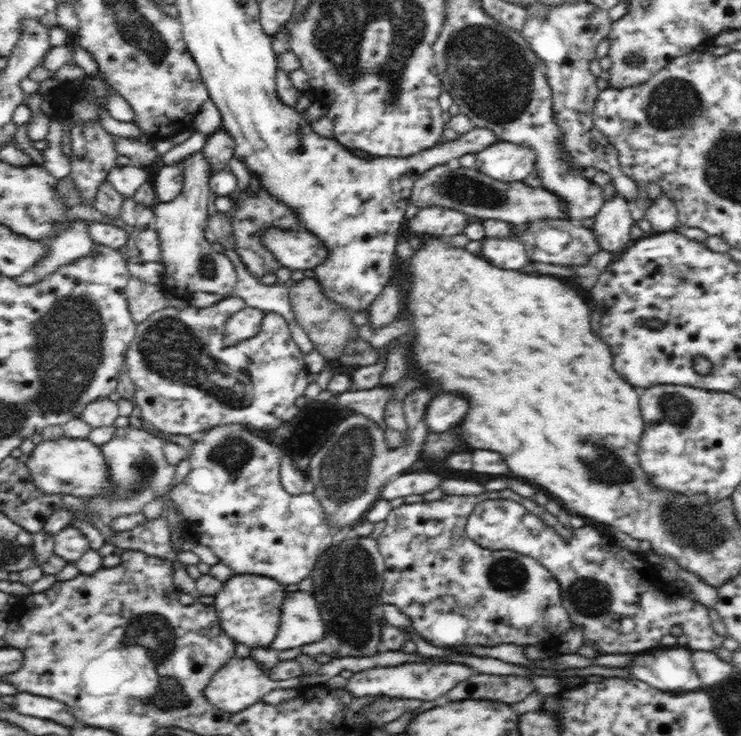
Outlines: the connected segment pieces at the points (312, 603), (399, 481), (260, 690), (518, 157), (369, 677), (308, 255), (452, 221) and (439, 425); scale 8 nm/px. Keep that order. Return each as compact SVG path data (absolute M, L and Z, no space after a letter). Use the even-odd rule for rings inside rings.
M288 592L282 602L280 626L273 640L274 650L303 647L328 634L315 597L307 592Z
M407 471L390 479L380 491L379 498L390 501L394 498L410 496L410 494L423 495L425 492L438 488L441 481L440 476L436 474Z
M250 656L232 657L213 674L212 680L204 688L204 695L208 697L208 702L216 705L216 708L226 713L239 713L253 704L262 702L262 698L275 688L299 688L298 682L300 682L300 677L289 678L284 682L273 679Z
M498 141L477 152L476 169L502 182L523 181L532 171L536 155L532 147Z
M406 662L397 666L372 667L355 672L346 684L346 689L356 697L386 695L396 699L435 700L452 690L456 684L474 674L472 666L456 662L434 663Z
M268 228L260 235L262 235L262 245L270 249L272 257L276 257L276 261L282 267L291 270L310 270L316 268L321 262L324 262L324 259L328 258L328 247L324 245L324 241L320 241L320 237L316 237L310 231Z
M430 205L429 207L419 208L415 217L409 218L402 231L409 236L421 236L423 234L436 234L436 236L446 237L460 234L470 223L472 218L460 211L447 209L442 206Z
M440 394L436 396L426 412L426 424L432 432L444 432L458 424L468 410L468 400L460 398L458 394Z

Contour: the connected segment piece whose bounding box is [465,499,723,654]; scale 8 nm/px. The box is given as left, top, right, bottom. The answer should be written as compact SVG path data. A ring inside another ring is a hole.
M490 499L479 502L468 516L465 531L468 538L484 548L513 550L535 558L557 578L561 586L563 605L569 614L572 624L583 630L585 643L602 654L634 654L654 646L660 646L660 640L670 634L672 626L680 626L688 638L687 648L713 652L722 647L723 637L718 635L708 617L704 605L679 595L659 576L654 566L647 561L646 555L632 553L616 544L609 534L598 530L598 527L583 526L573 529L572 538L564 541L550 525L547 525L534 513L516 501Z

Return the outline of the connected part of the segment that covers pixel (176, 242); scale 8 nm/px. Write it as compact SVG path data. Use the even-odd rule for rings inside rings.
M202 150L179 159L183 170L183 189L169 203L159 203L153 208L155 218L150 228L156 229L160 237L160 263L164 265L163 284L174 296L187 298L193 292L206 292L226 298L238 277L236 266L226 253L214 250L204 237L204 228L208 226L207 206L210 202L209 185L210 161Z

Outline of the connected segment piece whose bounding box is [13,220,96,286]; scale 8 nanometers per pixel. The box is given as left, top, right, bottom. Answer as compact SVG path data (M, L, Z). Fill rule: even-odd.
M77 220L68 226L68 230L47 240L48 254L36 262L30 270L13 278L20 286L30 286L44 280L59 266L80 260L94 254L95 242L90 238L85 220Z

